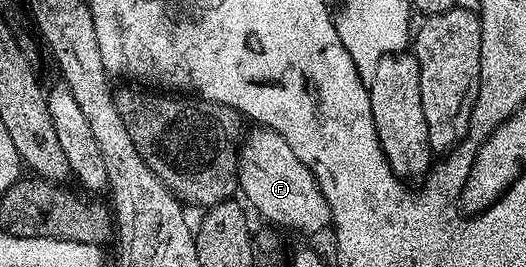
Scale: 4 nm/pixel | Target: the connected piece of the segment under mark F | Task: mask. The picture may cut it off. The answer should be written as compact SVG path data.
M254 128L251 134L249 131L245 135L238 159L238 185L240 194L243 194L241 197L247 203L250 201L268 221L275 222L275 224L270 223L275 227L287 226L288 229L299 230L302 234L318 234L322 229L330 226L330 209L324 200L324 192L320 192L318 182L312 176L312 172L304 164L300 164L296 152L292 152L288 140L284 140L284 136L280 136L280 132Z

